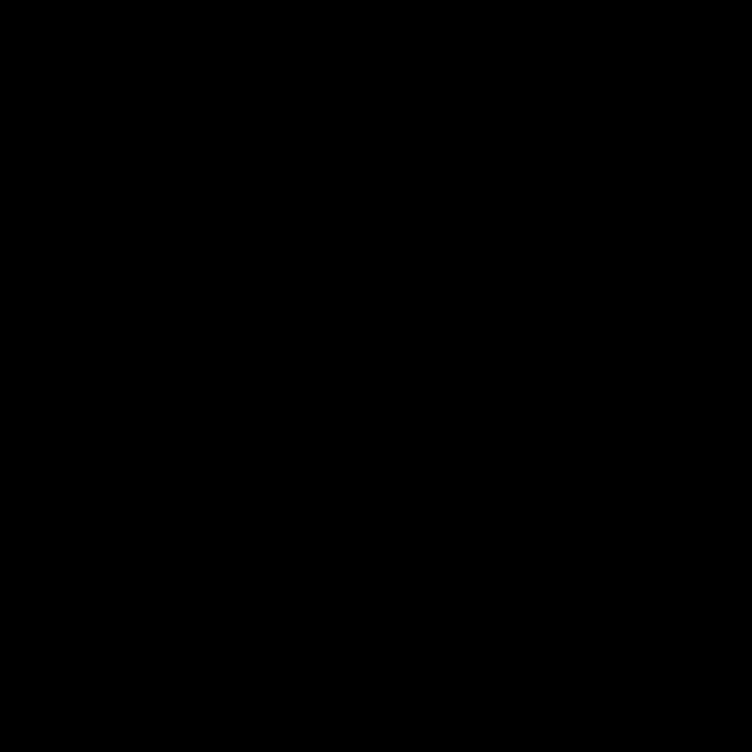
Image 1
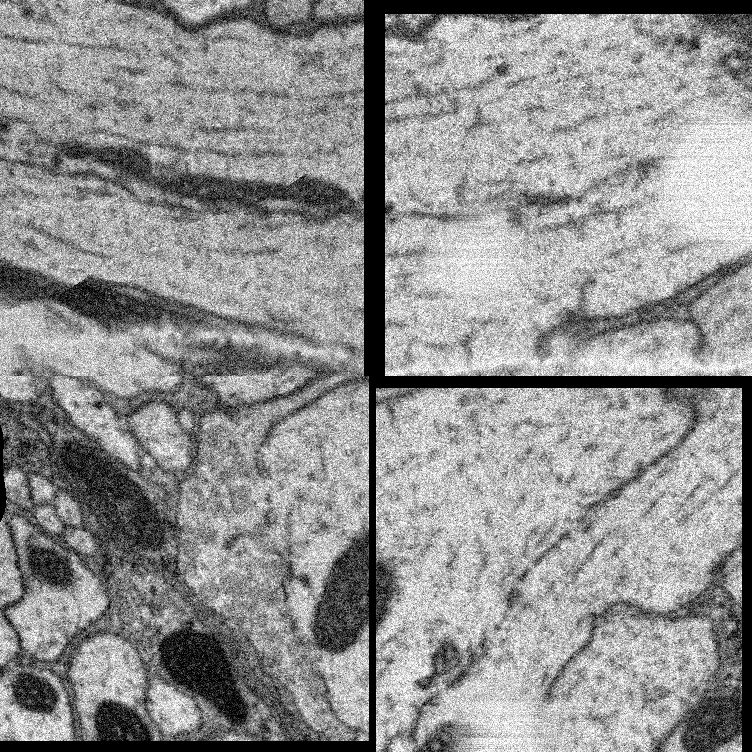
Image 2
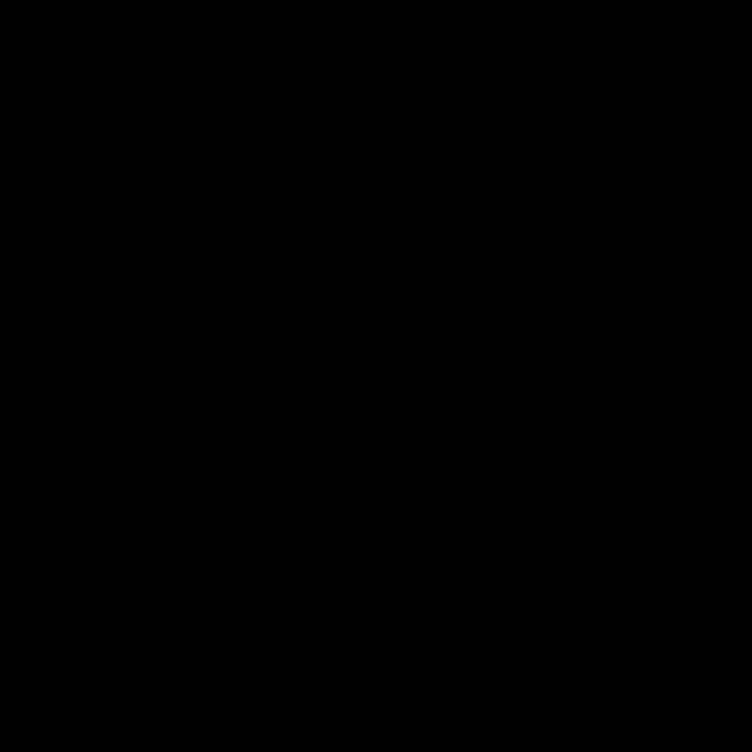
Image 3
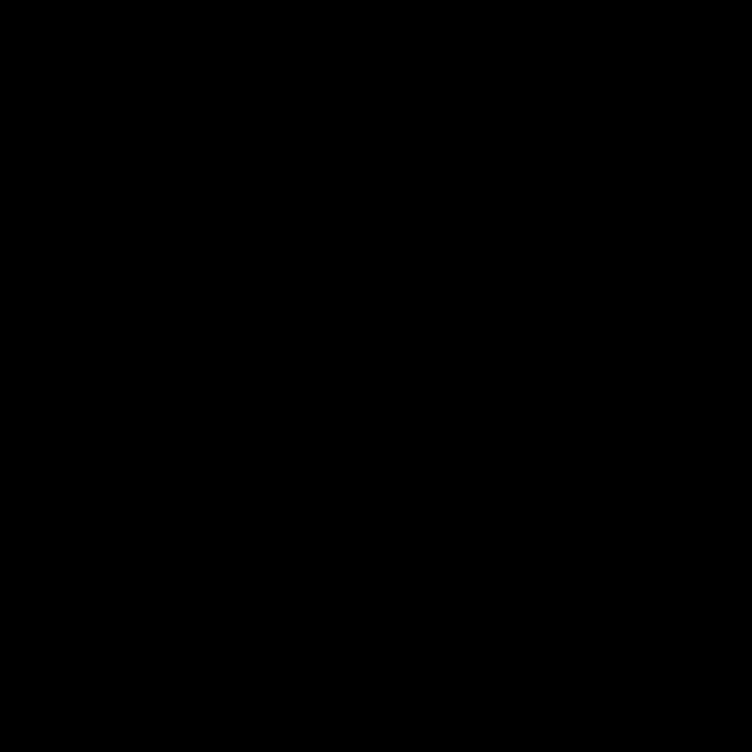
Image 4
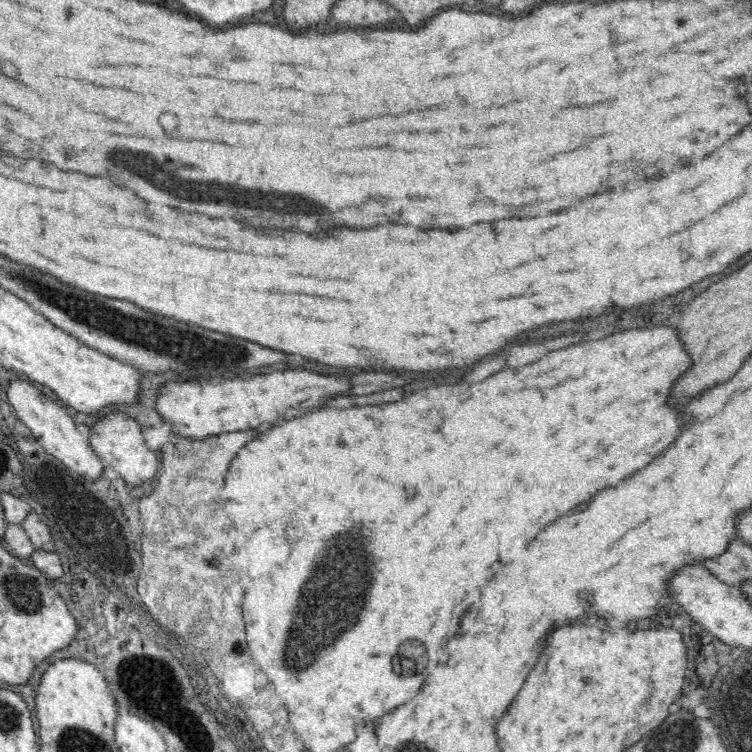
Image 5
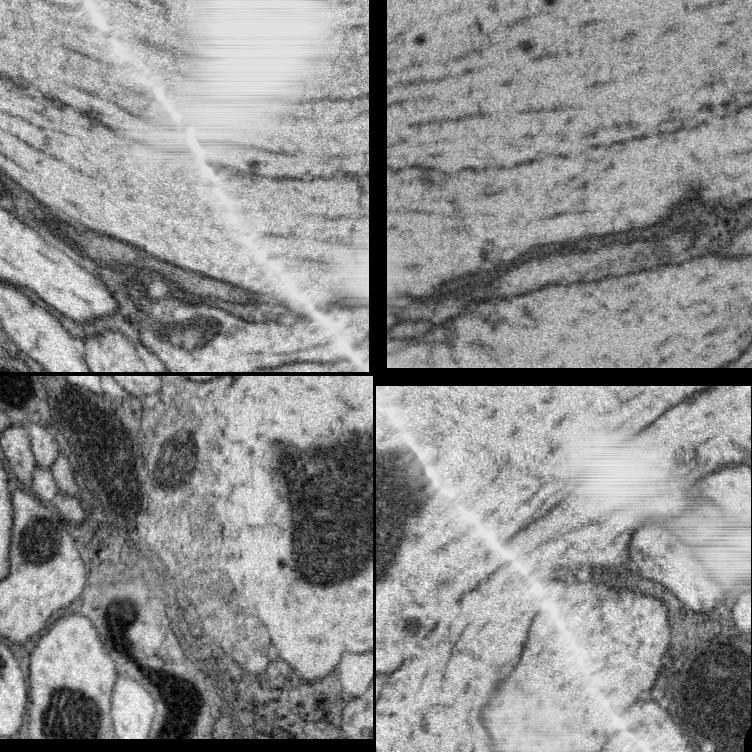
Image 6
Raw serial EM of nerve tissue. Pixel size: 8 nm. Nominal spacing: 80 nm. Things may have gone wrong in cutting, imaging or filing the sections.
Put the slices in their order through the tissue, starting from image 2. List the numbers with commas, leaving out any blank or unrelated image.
2, 5, 6

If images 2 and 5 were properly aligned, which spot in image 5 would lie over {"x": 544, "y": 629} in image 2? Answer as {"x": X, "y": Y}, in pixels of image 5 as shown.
{"x": 509, "y": 641}

